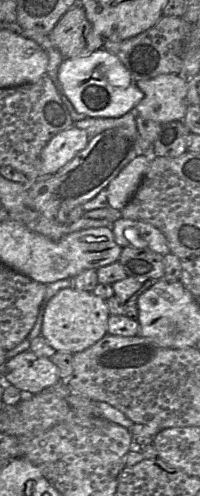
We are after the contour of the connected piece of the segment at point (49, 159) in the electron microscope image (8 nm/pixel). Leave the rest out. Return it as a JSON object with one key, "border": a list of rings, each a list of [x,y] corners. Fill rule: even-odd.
{"border":[[[72,126],[57,133],[43,148],[39,158],[39,176],[51,175],[58,171],[89,142],[85,130]]]}

